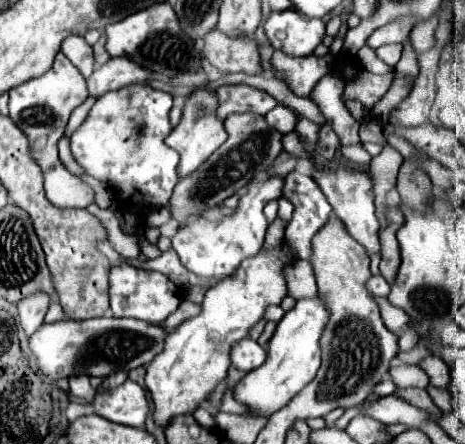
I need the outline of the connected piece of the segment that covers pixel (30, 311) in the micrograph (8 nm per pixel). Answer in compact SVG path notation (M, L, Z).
M34 292L18 302L20 324L28 336L32 336L44 324L48 306L50 306L50 296L46 292Z

